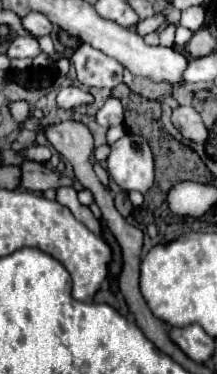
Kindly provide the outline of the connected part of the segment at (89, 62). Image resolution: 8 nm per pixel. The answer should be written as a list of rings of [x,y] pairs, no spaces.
[[[81,43],[75,49],[71,63],[75,65],[77,79],[83,85],[115,87],[123,81],[123,65],[117,59],[93,49],[89,43]]]

